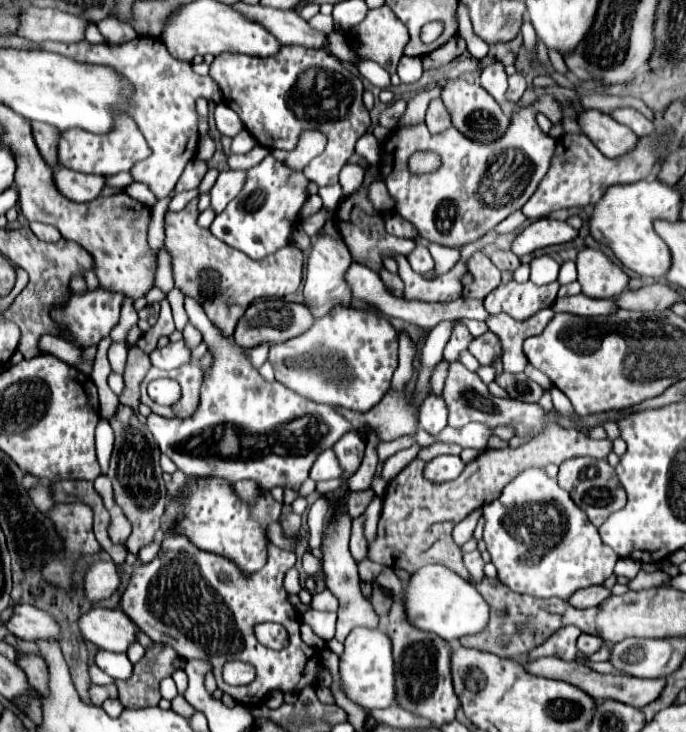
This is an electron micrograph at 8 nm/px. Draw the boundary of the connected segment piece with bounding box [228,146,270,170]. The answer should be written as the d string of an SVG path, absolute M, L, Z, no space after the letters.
M254 146L252 152L248 152L248 154L232 154L232 156L228 158L228 164L230 164L232 170L248 170L248 168L260 164L268 154L270 154L268 148Z

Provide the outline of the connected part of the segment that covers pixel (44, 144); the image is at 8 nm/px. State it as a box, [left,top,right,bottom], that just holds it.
[30,122,58,168]

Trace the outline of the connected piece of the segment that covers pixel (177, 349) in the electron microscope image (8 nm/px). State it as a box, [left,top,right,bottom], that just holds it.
[150,340,190,370]

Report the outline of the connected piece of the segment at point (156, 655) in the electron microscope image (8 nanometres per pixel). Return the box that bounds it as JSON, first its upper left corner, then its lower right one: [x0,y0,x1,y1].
[116,642,176,708]

